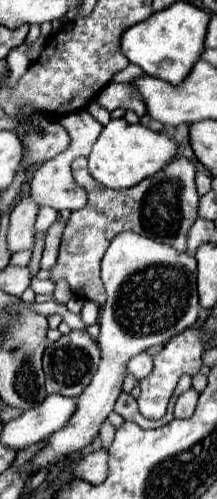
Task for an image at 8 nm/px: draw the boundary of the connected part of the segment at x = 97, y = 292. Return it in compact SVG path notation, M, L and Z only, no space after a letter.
M178 154L158 174L148 176L138 186L126 190L112 190L96 182L86 168L86 158L76 158L72 162L72 176L76 184L86 190L88 202L84 208L74 210L66 222L58 260L50 268L52 282L66 280L76 296L104 304L106 290L100 278L100 260L116 234L130 230L156 242L166 242L176 250L186 250L186 230L190 230L198 218L198 192L194 184L196 166L188 158Z

